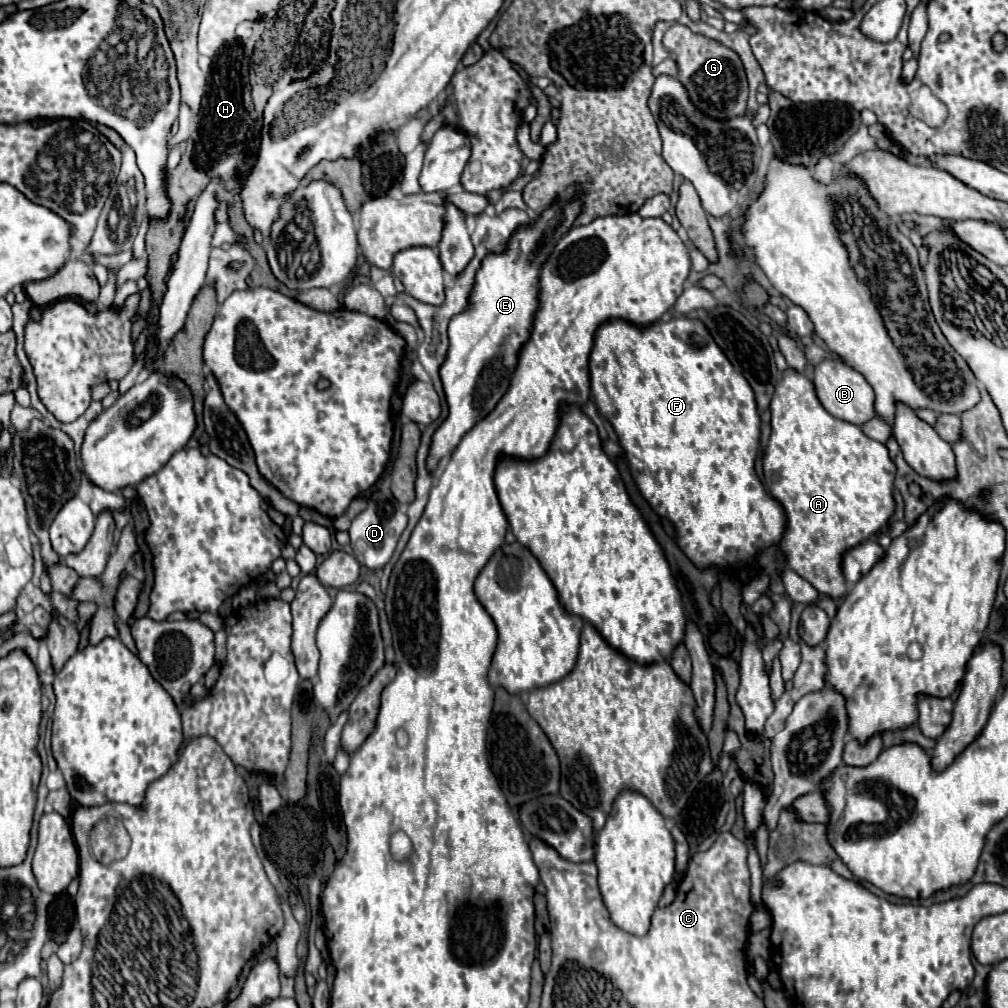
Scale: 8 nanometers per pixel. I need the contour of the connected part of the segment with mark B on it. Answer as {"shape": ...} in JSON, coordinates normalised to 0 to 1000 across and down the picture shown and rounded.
{"shape":[[[817,356],[812,364],[808,364],[806,378],[810,382],[810,390],[812,390],[813,400],[827,414],[831,414],[835,418],[841,418],[841,420],[847,420],[847,422],[857,422],[865,414],[869,414],[867,386],[863,384],[863,380],[859,378],[859,374],[855,370],[851,370],[849,366],[845,366],[837,358],[833,358],[833,356],[829,356],[829,358],[827,356]]]}

